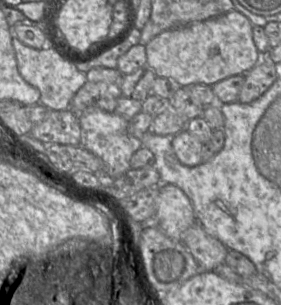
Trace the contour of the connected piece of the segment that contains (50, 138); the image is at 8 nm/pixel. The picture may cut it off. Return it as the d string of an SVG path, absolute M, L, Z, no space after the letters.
M69 109L49 110L46 117L36 123L28 134L45 144L71 146L82 144L82 130L78 116Z

